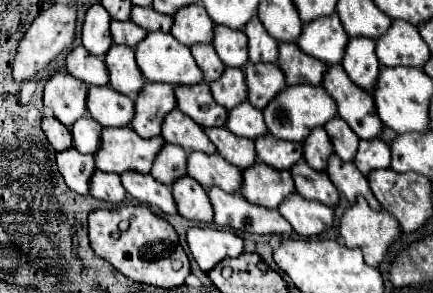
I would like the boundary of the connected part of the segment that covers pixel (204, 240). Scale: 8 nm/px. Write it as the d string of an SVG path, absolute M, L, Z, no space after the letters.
M200 229L188 231L188 247L196 263L204 273L214 269L224 257L240 257L244 253L242 237L222 229Z

